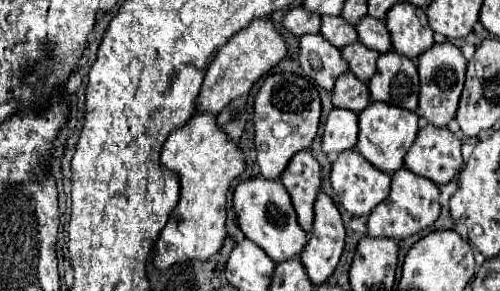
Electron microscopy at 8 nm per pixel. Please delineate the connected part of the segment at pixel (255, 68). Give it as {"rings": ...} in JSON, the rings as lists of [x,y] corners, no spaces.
{"rings":[[[255,18],[247,28],[237,32],[229,38],[229,42],[217,52],[215,60],[211,62],[199,102],[197,112],[211,112],[219,114],[233,98],[239,98],[243,94],[249,94],[253,84],[263,78],[279,60],[287,56],[287,46],[283,36],[275,30],[275,24],[271,18]]]}

